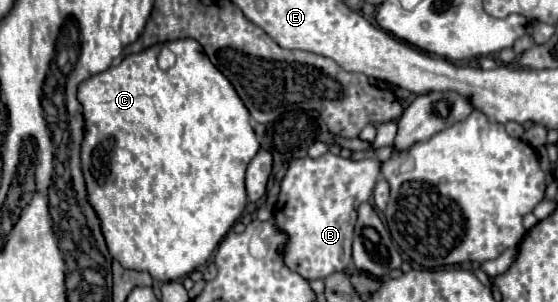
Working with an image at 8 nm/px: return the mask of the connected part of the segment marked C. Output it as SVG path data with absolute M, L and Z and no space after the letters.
M185 38L185 40L173 40L167 44L171 52L175 52L177 62L169 70L159 70L157 66L157 54L159 46L151 46L139 54L131 54L123 58L123 62L115 68L109 68L101 74L91 76L79 86L77 98L83 106L83 118L85 118L85 136L81 142L81 170L87 186L87 200L95 214L101 220L101 232L105 236L109 254L127 270L139 270L139 272L149 272L151 278L161 280L161 282L173 282L179 278L185 278L189 272L195 268L203 266L219 242L225 238L229 228L235 224L235 220L241 216L245 204L247 204L247 194L245 194L245 170L247 164L253 160L253 156L259 152L259 142L255 138L255 132L249 124L249 110L243 106L241 98L237 96L235 88L227 78L209 62L209 58L203 54L203 48L199 42Z

